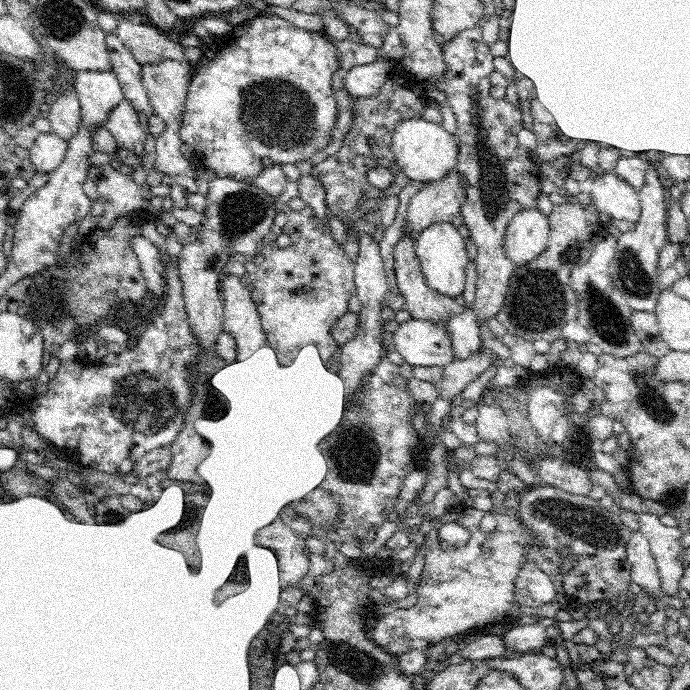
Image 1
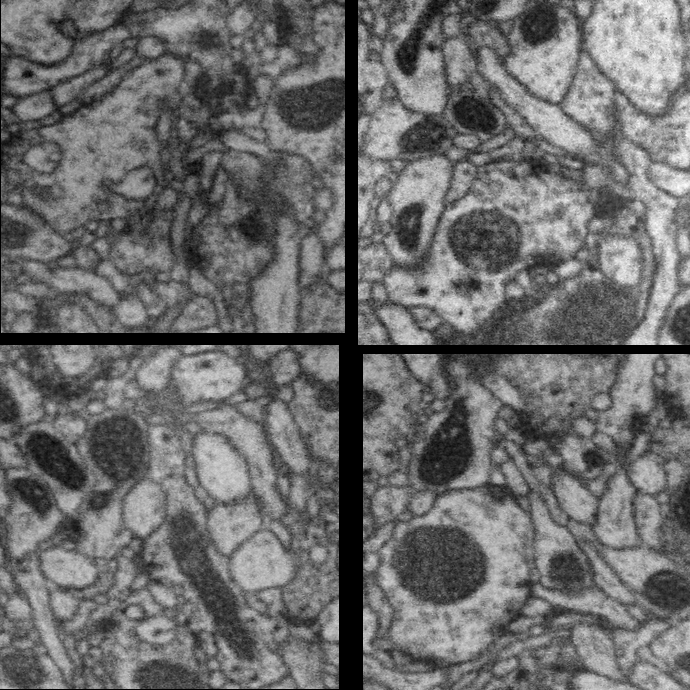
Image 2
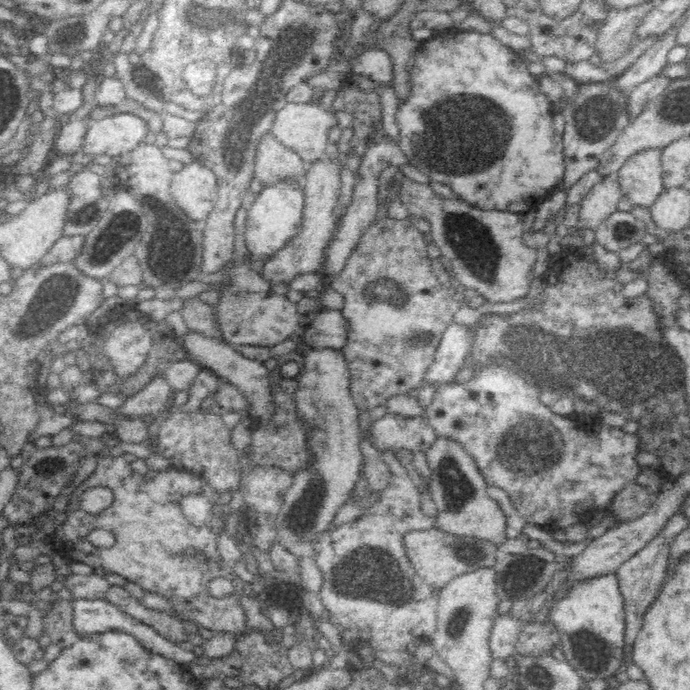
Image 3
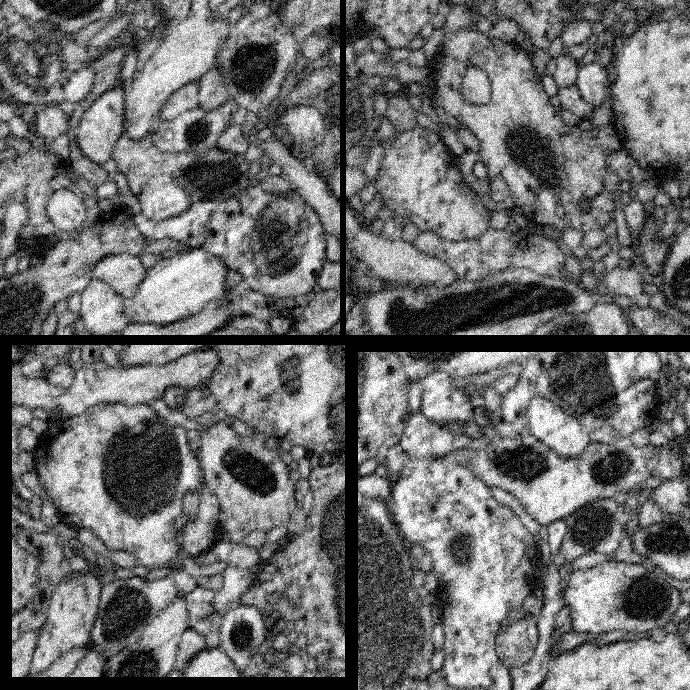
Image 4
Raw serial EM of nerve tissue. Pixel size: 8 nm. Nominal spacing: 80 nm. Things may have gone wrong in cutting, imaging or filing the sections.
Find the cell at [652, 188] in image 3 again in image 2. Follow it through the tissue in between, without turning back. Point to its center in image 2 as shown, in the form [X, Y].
[615, 527]

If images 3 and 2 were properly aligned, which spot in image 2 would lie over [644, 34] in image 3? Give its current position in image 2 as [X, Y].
[624, 657]

